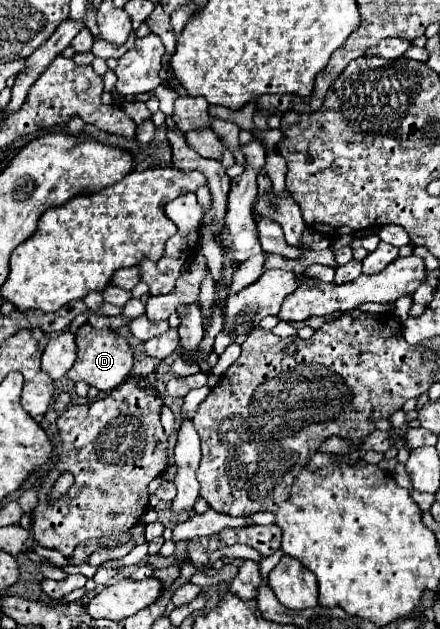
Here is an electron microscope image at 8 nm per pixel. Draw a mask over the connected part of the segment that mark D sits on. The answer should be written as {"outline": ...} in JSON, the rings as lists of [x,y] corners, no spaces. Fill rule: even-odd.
{"outline":[[[82,324],[76,332],[76,344],[78,344],[78,358],[76,358],[74,366],[68,370],[68,378],[72,382],[84,380],[98,390],[110,392],[126,380],[126,376],[132,368],[132,350],[126,342],[126,338],[120,338],[112,330],[96,330],[90,324]]]}

